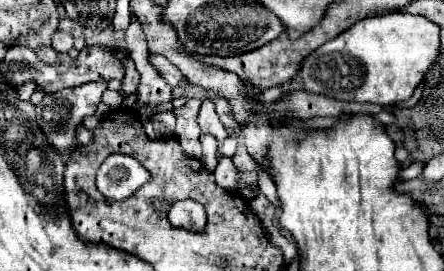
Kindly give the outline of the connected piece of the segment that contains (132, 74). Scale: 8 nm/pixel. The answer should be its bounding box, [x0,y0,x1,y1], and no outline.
[118,48,140,96]

